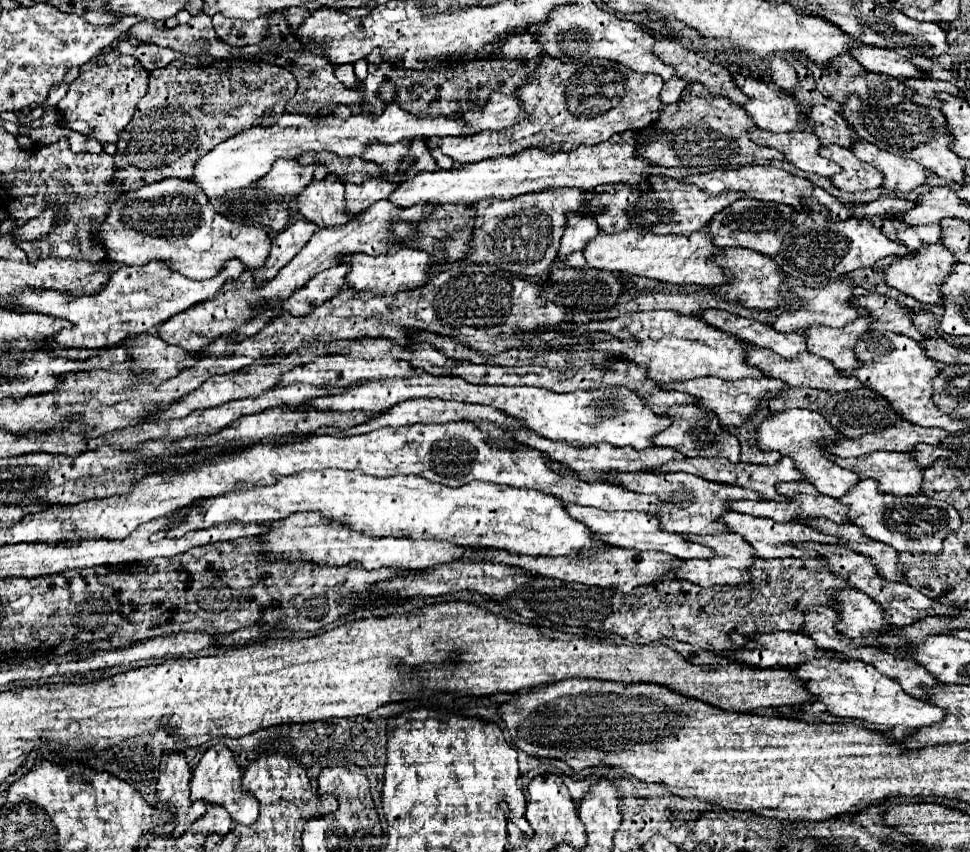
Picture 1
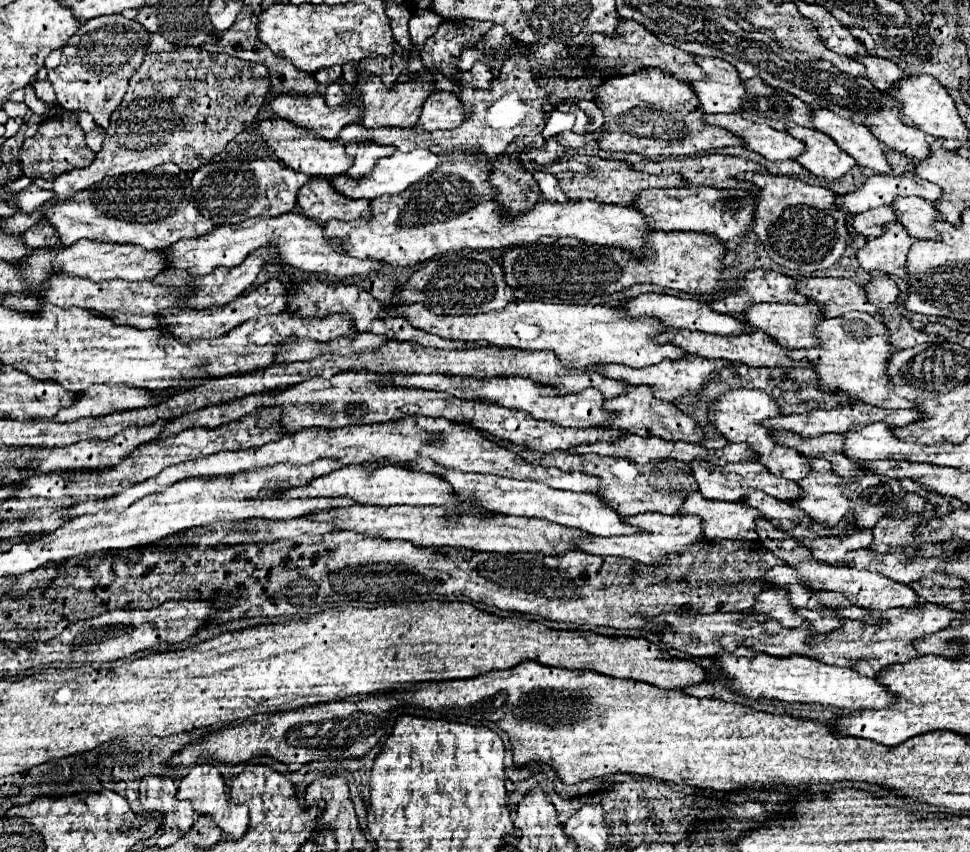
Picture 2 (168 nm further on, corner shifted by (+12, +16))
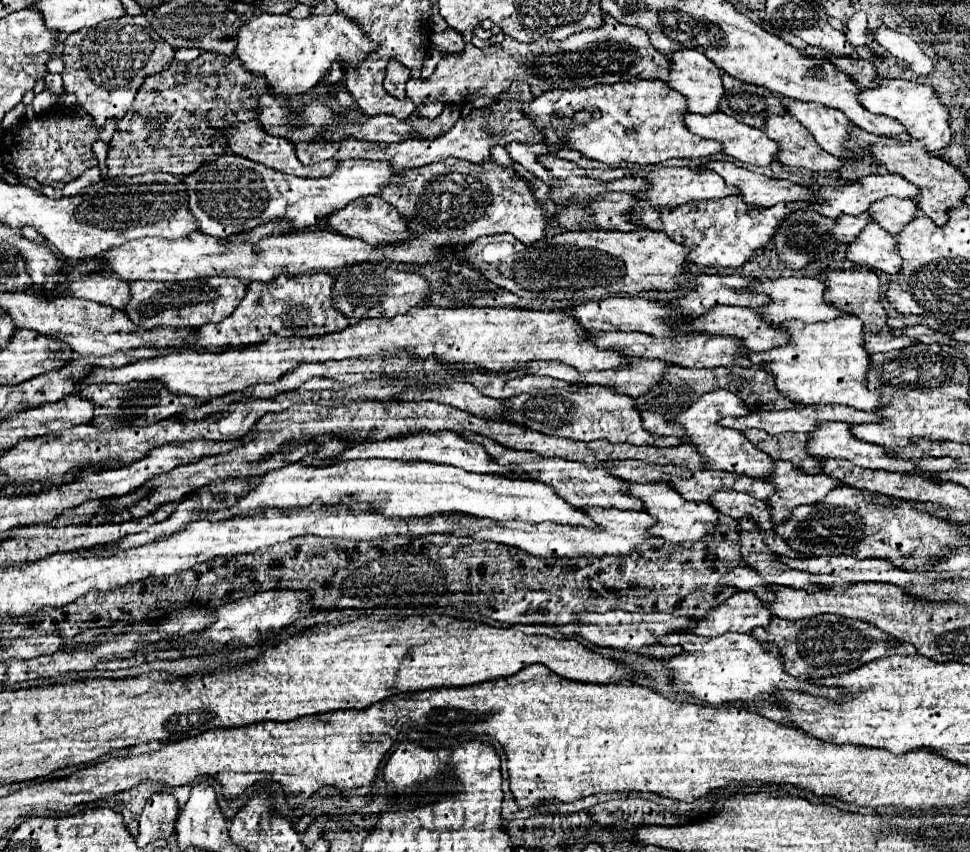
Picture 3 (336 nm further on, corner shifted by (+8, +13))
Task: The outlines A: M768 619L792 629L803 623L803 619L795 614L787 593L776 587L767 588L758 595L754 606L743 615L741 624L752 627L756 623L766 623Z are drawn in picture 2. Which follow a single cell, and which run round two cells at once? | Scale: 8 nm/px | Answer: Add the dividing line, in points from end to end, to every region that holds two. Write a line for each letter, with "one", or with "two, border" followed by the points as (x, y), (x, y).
A: one

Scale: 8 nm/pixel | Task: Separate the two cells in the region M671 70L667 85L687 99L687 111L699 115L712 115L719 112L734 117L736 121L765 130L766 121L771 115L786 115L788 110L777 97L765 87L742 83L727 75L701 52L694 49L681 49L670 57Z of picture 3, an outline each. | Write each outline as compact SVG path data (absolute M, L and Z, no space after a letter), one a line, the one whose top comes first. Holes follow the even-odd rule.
M681 49L670 57L671 70L667 85L687 99L687 111L699 115L712 115L721 112L720 101L725 94L722 74L725 73L716 63L711 62L701 52L694 49Z
M722 74L725 94L720 101L722 113L734 117L736 121L765 130L766 121L771 115L786 115L788 110L777 97L765 87L742 83L738 79Z

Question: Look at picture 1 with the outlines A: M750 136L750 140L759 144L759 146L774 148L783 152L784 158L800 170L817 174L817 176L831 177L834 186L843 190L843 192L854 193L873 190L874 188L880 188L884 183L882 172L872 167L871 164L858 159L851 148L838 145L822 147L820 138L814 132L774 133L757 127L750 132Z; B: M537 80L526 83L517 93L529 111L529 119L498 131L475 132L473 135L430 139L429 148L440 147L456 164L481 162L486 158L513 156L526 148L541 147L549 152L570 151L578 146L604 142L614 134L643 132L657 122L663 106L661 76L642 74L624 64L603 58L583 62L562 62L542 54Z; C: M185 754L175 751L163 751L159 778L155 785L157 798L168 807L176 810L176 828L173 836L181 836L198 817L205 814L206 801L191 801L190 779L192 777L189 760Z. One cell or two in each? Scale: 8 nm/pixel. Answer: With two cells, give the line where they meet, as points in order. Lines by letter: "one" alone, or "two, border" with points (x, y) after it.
A: two, border (822, 147), (820, 154), (833, 160), (841, 168), (840, 171), (830, 176)
B: one
C: one

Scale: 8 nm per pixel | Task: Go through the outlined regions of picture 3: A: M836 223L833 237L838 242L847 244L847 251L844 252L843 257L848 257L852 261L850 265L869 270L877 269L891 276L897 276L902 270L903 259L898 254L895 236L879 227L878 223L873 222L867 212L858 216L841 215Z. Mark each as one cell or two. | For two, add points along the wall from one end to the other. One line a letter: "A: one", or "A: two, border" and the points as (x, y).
A: two, border (871, 220), (859, 233), (847, 244)

